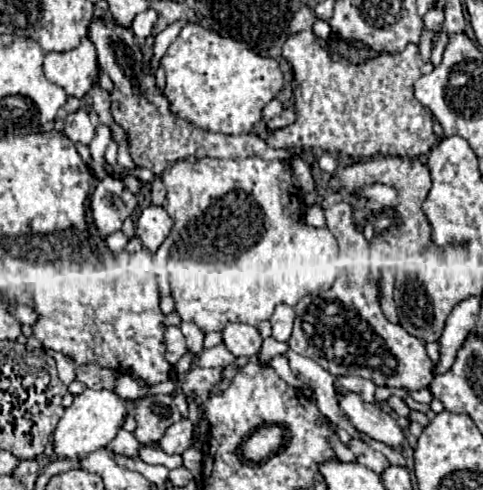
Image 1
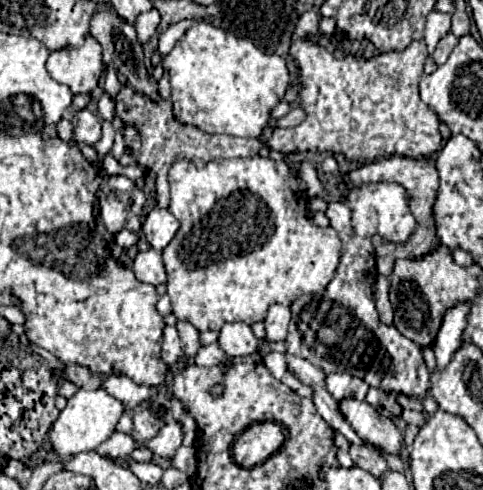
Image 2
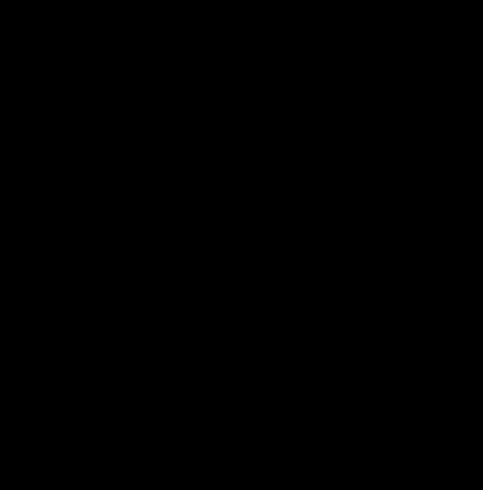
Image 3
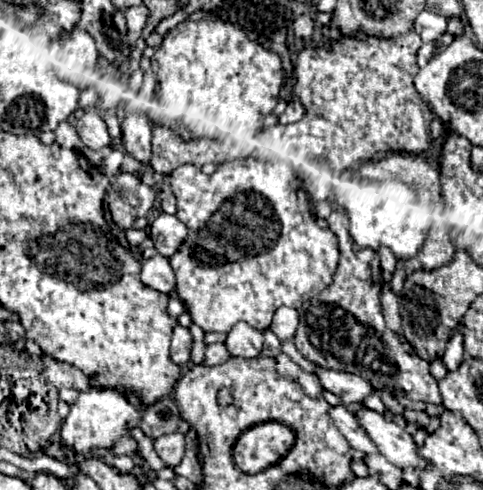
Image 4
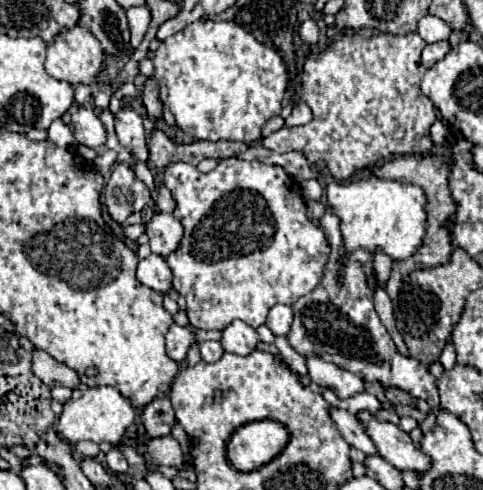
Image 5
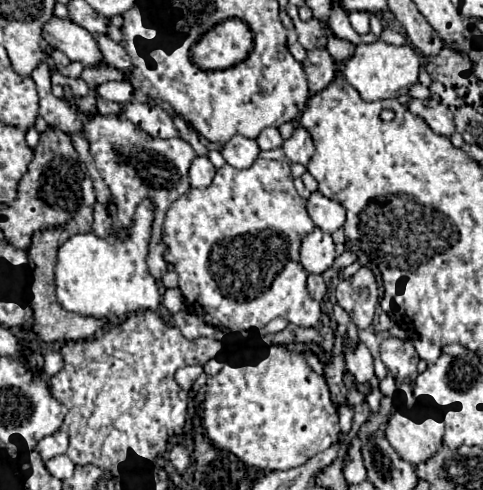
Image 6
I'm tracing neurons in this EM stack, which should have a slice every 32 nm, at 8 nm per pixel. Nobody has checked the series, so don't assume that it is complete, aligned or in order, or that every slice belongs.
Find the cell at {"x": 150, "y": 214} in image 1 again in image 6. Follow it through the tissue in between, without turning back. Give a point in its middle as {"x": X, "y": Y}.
{"x": 317, "y": 254}

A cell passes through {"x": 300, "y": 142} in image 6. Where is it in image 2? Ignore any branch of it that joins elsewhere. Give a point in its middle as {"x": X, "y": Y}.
{"x": 171, "y": 343}

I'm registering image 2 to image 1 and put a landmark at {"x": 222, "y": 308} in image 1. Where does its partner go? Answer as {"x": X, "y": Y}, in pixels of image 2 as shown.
{"x": 216, "y": 308}

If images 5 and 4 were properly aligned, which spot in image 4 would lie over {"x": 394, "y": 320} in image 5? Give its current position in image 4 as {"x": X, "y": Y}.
{"x": 399, "y": 323}

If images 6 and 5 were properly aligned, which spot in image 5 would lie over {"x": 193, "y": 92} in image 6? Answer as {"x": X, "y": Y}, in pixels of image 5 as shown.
{"x": 285, "y": 399}

